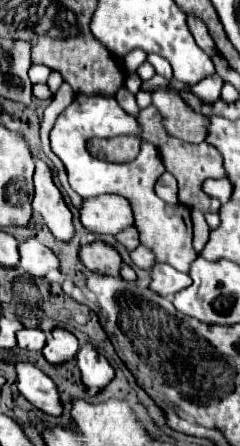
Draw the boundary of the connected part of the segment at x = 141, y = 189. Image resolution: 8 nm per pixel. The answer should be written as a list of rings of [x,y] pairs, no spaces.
[[[79,95],[73,99],[73,103],[57,117],[55,127],[51,131],[51,149],[53,153],[63,161],[67,173],[69,173],[69,183],[71,187],[83,197],[97,197],[101,193],[119,193],[131,201],[133,215],[135,215],[135,227],[139,229],[141,245],[149,247],[157,263],[169,263],[179,271],[189,271],[191,261],[195,261],[197,253],[191,245],[193,241],[193,229],[191,229],[191,211],[177,203],[165,203],[163,199],[157,197],[155,193],[155,181],[165,173],[165,167],[161,163],[159,151],[155,149],[153,143],[143,141],[141,143],[141,153],[137,159],[129,163],[105,163],[95,159],[93,155],[87,153],[85,143],[87,139],[101,137],[117,137],[117,135],[141,135],[141,125],[135,117],[125,113],[121,105],[117,103],[115,97],[103,97],[103,95]]]

